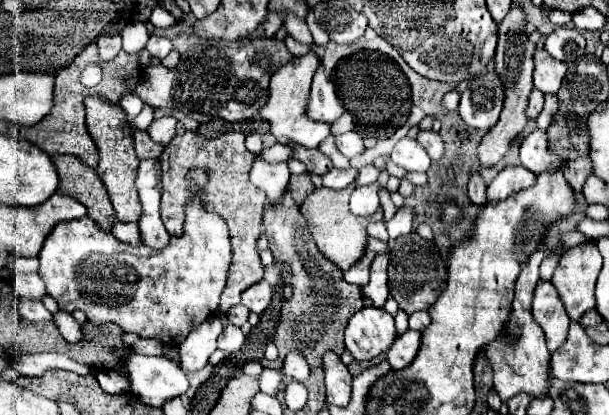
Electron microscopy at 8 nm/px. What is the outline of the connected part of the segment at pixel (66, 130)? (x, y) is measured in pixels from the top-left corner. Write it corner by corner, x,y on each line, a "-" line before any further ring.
89,44
81,54
75,56
75,60
61,68
55,76
55,90
53,90
53,108
51,112
41,120
37,122
35,126
29,126
29,128
21,128
19,134
23,138
27,138
29,142
33,142
35,146
39,146
41,150
45,150
49,156
53,154
73,154
77,158
81,158
85,164
89,166
97,166
99,162
99,154
97,154
97,146
95,142
91,140
87,128
85,128
85,112
83,112
83,98
87,94
93,94
91,88
85,88
81,82
79,82
79,76
83,72
83,68
89,64
89,62
95,62
97,60
97,52
95,52
95,44

